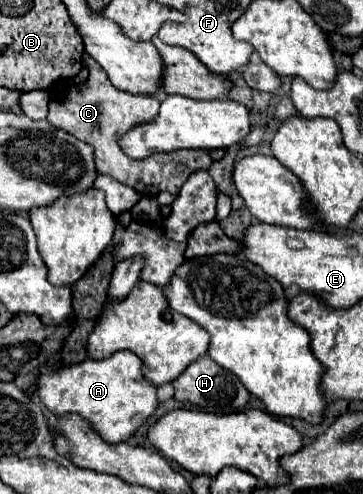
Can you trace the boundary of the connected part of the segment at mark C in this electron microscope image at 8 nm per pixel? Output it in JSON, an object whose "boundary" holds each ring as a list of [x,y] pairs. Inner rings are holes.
{"boundary":[[[85,58],[85,64],[89,66],[89,78],[83,84],[71,86],[65,100],[57,102],[51,100],[49,102],[49,116],[47,120],[61,130],[67,130],[69,134],[73,134],[75,138],[79,138],[81,142],[87,142],[95,148],[95,164],[99,174],[107,174],[115,180],[119,180],[121,184],[137,190],[141,196],[157,196],[159,192],[167,190],[173,196],[179,196],[181,186],[185,184],[187,176],[197,172],[197,170],[209,170],[209,166],[213,164],[209,152],[203,149],[183,149],[172,153],[153,153],[143,160],[135,160],[129,158],[119,142],[117,136],[125,134],[127,130],[141,126],[145,122],[155,120],[155,116],[159,114],[159,106],[161,100],[159,98],[147,98],[147,96],[135,96],[135,94],[125,94],[123,90],[117,90],[105,70],[93,60],[93,58]]]}

